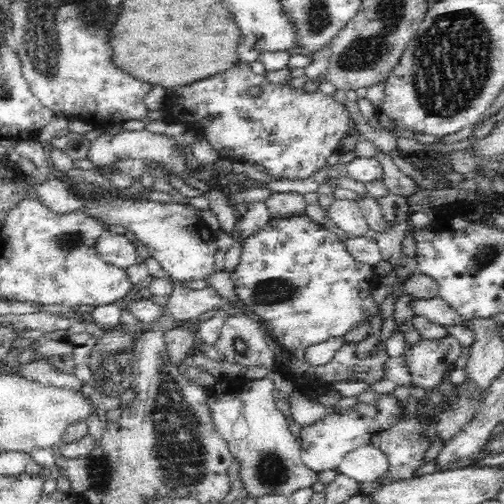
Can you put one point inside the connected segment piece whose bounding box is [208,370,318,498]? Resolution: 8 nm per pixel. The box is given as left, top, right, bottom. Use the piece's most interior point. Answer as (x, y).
(244, 412)

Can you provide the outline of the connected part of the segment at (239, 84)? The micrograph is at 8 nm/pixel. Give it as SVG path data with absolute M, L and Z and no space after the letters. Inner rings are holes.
M238 61L235 64L236 66L232 66L224 74L215 74L186 86L167 89L167 102L162 108L162 119L188 126L197 137L206 140L219 152L220 157L262 166L266 174L284 180L308 178L312 172L325 166L330 156L339 153L340 142L350 133L348 122L351 118L344 105L319 90L306 92L296 90L296 87L273 83L266 76L254 73L249 62ZM250 86L259 86L261 94L250 95Z

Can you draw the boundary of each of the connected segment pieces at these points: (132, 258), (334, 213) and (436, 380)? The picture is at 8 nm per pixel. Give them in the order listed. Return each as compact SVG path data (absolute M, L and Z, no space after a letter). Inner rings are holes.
M105 229L98 238L96 250L104 262L121 269L127 269L138 262L137 245L128 233L122 235Z
M335 200L326 210L326 218L328 222L332 222L334 226L352 236L364 236L370 229L357 200Z
M446 335L440 340L420 340L417 344L407 345L401 355L411 374L411 380L418 388L432 392L436 390L448 368L462 356L462 343L454 336Z

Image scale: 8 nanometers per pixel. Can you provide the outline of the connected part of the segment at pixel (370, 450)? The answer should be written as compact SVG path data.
M368 444L348 452L336 470L357 483L363 483L378 480L388 467L386 455L379 448Z

